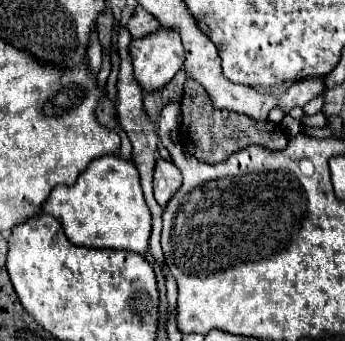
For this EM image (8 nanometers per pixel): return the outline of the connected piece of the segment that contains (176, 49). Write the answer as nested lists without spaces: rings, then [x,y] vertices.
[[[162,28],[146,38],[132,40],[128,54],[132,58],[134,78],[144,94],[162,90],[184,62],[180,36]]]

